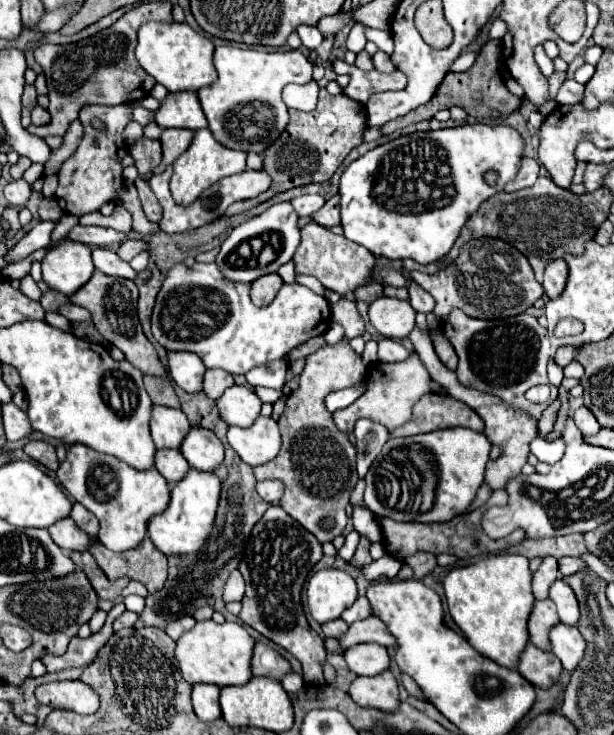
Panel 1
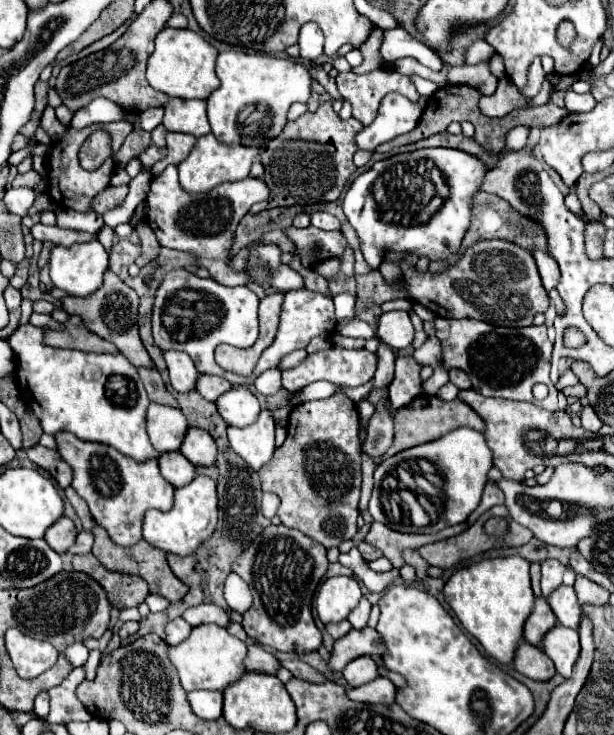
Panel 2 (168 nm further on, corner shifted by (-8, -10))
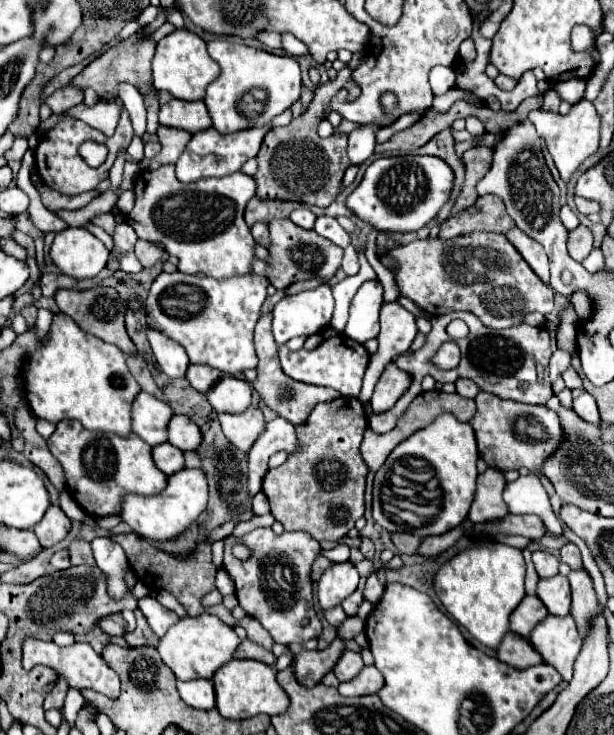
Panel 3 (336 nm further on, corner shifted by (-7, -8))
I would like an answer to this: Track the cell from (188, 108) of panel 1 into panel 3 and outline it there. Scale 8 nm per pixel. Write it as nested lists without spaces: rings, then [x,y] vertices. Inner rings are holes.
[[[171,98],[165,102],[159,110],[159,124],[173,126],[187,130],[191,134],[211,128],[211,116],[207,112],[205,102],[183,102],[177,98]]]

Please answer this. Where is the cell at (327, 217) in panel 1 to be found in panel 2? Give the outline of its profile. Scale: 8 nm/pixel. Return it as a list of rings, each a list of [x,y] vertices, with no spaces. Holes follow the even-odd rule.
[[[314,226],[308,228],[288,228],[286,230],[300,250],[302,266],[310,268],[312,262],[330,258],[330,256],[342,256],[346,248],[346,238],[340,230],[320,230]]]

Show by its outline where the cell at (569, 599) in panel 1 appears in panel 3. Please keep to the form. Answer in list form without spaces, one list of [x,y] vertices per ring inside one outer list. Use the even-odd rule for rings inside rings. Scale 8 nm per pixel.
[[[561,574],[551,576],[551,578],[541,578],[537,584],[537,596],[547,606],[549,614],[567,616],[571,610],[569,580]]]

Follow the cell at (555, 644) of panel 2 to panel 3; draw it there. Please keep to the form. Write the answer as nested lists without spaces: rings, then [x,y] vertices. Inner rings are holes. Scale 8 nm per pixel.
[[[547,616],[529,634],[529,642],[539,650],[543,660],[551,664],[565,682],[573,676],[573,662],[581,650],[583,638],[577,632],[573,616]]]

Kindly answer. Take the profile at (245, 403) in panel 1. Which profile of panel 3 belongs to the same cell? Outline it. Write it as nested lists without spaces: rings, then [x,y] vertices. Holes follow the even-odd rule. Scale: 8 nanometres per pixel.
[[[221,376],[221,380],[217,380],[217,384],[209,388],[205,396],[217,412],[243,412],[243,408],[251,406],[249,382],[235,376]]]

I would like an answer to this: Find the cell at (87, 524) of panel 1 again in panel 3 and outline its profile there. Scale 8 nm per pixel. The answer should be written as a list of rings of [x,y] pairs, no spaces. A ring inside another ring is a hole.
[[[59,550],[59,552],[55,552],[49,564],[51,564],[51,568],[53,568],[53,570],[65,570],[65,568],[69,568],[71,564],[69,564],[67,550]]]

